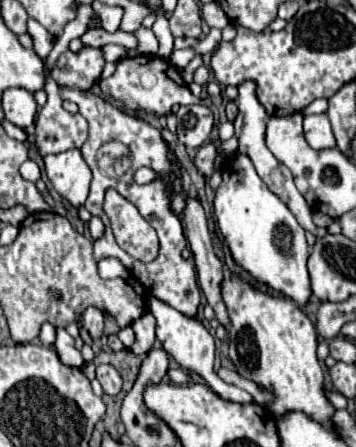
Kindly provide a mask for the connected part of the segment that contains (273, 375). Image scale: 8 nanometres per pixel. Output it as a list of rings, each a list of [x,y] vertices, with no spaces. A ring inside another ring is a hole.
[[[241,278],[225,280],[221,294],[233,322],[229,332],[229,358],[237,372],[253,380],[261,390],[273,394],[267,406],[277,418],[289,412],[303,412],[327,430],[333,428],[333,404],[325,396],[325,378],[317,360],[317,332],[307,314],[287,298],[273,298],[251,288]]]

